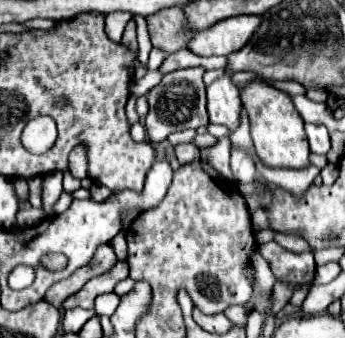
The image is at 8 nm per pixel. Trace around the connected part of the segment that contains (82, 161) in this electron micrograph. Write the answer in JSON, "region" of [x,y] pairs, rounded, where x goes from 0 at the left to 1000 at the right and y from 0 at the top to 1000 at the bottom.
{"region":[[[220,429],[203,447],[203,506],[209,518],[226,530],[252,524],[255,509],[255,464],[249,464],[249,435],[243,429]]]}

